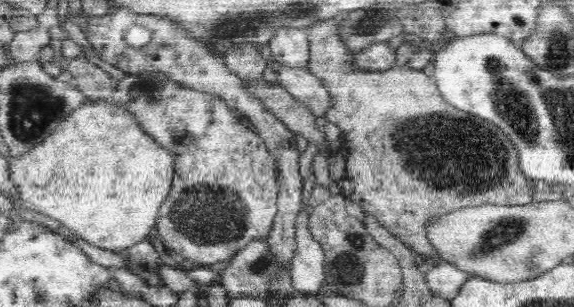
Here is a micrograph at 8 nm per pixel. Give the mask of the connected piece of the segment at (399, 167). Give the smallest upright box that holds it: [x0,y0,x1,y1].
[307,18,533,258]

